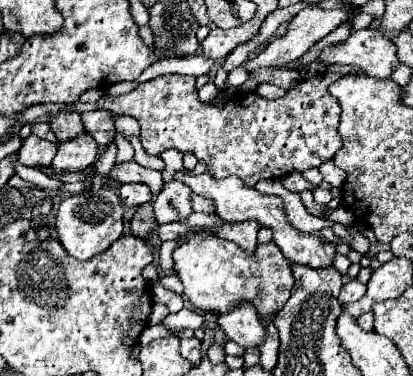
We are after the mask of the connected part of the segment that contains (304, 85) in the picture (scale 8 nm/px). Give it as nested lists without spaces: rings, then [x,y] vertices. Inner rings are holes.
[[[325,72],[325,74],[319,74],[319,76],[307,78],[307,80],[299,80],[299,82],[297,82],[297,84],[295,84],[295,86],[293,86],[293,88],[291,88],[291,90],[289,90],[283,98],[279,98],[279,100],[267,100],[267,98],[263,98],[263,96],[255,94],[255,92],[249,92],[249,94],[239,94],[239,96],[235,96],[235,98],[227,100],[227,102],[223,104],[223,108],[221,108],[221,106],[215,106],[213,102],[201,102],[201,100],[199,100],[199,96],[197,96],[197,88],[195,88],[195,76],[165,74],[165,76],[159,76],[159,78],[153,78],[153,80],[147,80],[147,82],[139,84],[133,92],[129,92],[129,94],[125,94],[125,96],[117,96],[117,98],[101,98],[97,104],[83,104],[83,102],[75,102],[75,104],[73,104],[73,110],[77,110],[77,112],[87,112],[87,110],[95,110],[95,108],[99,106],[99,108],[111,110],[111,112],[115,112],[115,114],[133,116],[133,118],[137,118],[137,120],[139,120],[139,124],[141,124],[141,144],[143,144],[143,148],[147,150],[147,154],[159,156],[163,150],[169,150],[169,148],[177,148],[177,150],[181,150],[181,152],[191,150],[191,152],[195,152],[195,154],[197,154],[197,158],[199,158],[199,160],[205,160],[205,162],[209,164],[209,174],[213,174],[215,178],[237,176],[237,178],[241,178],[247,186],[255,186],[259,180],[281,178],[281,176],[285,176],[285,174],[289,174],[289,172],[293,172],[293,170],[297,170],[297,172],[305,172],[305,170],[309,170],[309,168],[317,168],[319,164],[323,164],[323,162],[331,160],[331,158],[333,158],[333,154],[341,148],[341,136],[339,136],[339,132],[337,132],[341,108],[337,106],[337,100],[335,100],[335,98],[327,92],[329,84],[333,84],[333,82],[335,82],[335,80],[339,80],[339,78],[341,78],[341,74],[337,74],[337,72]]]

